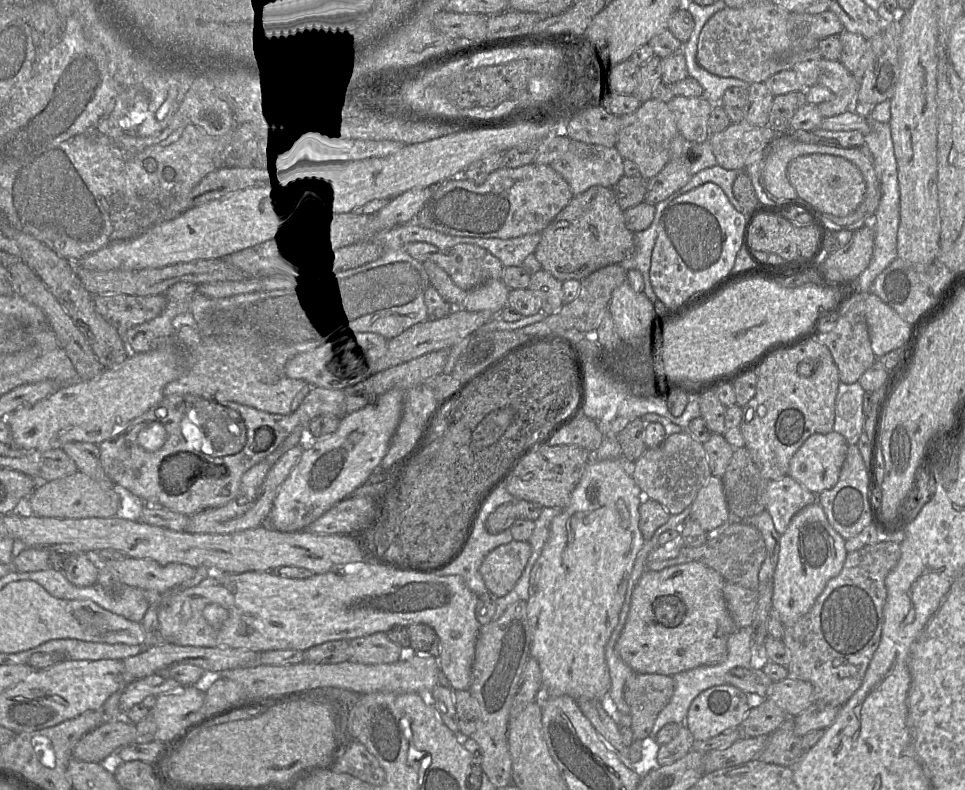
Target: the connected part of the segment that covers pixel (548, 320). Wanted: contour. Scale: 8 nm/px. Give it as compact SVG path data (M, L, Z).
M621 263L596 270L580 281L578 295L572 302L564 304L557 313L545 316L540 322L513 331L521 331L527 335L544 335L554 334L554 330L563 328L594 334L607 313L613 291L626 281L626 274L627 271Z

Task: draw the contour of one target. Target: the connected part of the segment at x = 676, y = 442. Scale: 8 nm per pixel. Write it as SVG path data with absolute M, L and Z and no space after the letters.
M682 431L667 436L658 448L648 448L631 465L631 475L645 498L660 503L670 515L677 515L690 508L712 473L703 444Z

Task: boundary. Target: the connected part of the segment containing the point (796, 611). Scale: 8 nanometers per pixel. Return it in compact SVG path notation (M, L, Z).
M818 502L793 517L788 529L781 535L772 595L772 609L785 626L794 624L810 611L827 583L841 572L847 554L845 540L829 524Z

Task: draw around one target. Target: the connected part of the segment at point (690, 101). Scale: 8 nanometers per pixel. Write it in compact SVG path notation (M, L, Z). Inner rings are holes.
M674 96L667 102L676 118L679 133L690 143L710 140L708 121L714 104L704 96Z

